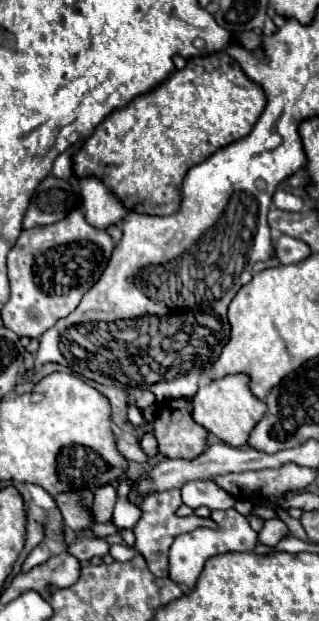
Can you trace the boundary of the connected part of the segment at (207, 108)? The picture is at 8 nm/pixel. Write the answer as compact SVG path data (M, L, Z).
M227 52L191 58L183 70L173 72L157 88L133 98L125 108L113 110L73 156L73 170L79 178L95 176L103 180L131 212L157 216L175 214L181 206L181 182L187 170L207 160L219 148L245 138L259 120L265 104L263 88L249 80Z

